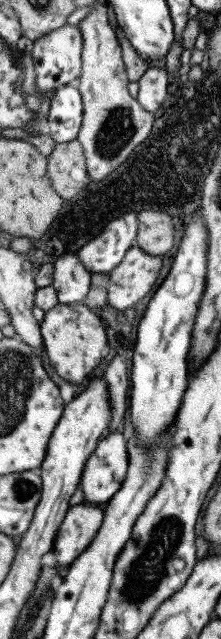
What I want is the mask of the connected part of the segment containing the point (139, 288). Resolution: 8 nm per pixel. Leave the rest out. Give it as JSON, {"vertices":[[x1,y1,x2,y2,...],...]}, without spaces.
{"vertices":[[137,245,129,247,114,269,108,274,106,301,118,311,138,303,158,279,161,256,144,253]]}

